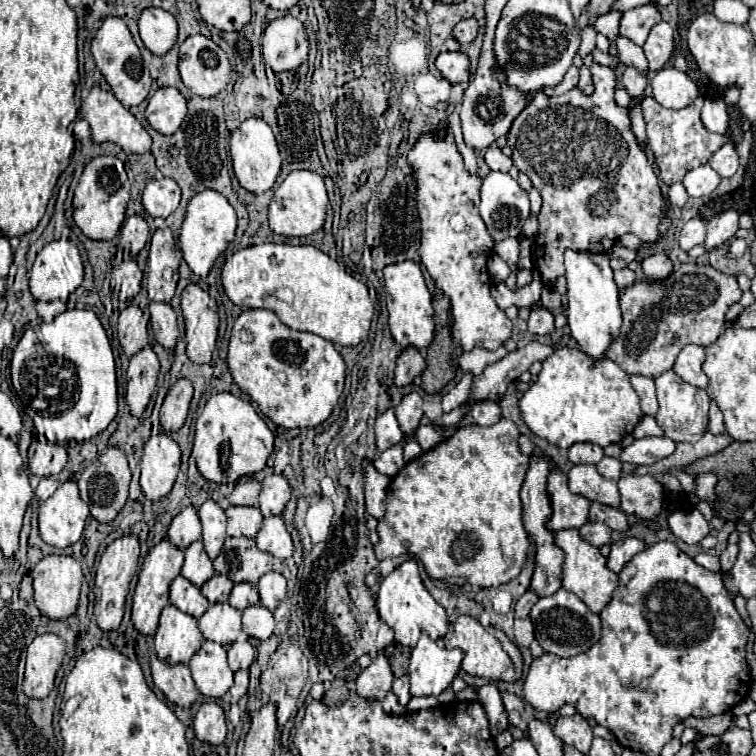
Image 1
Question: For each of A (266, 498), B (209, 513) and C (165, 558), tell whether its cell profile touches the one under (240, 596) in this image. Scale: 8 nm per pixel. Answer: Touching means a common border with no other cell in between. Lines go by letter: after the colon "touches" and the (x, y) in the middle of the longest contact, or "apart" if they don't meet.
A: apart
B: apart
C: apart

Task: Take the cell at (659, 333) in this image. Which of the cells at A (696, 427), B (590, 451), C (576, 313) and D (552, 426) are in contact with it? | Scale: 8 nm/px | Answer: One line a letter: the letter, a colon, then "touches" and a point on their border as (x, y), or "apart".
A: touches (663, 372)
B: apart
C: touches (620, 325)
D: touches (618, 365)

